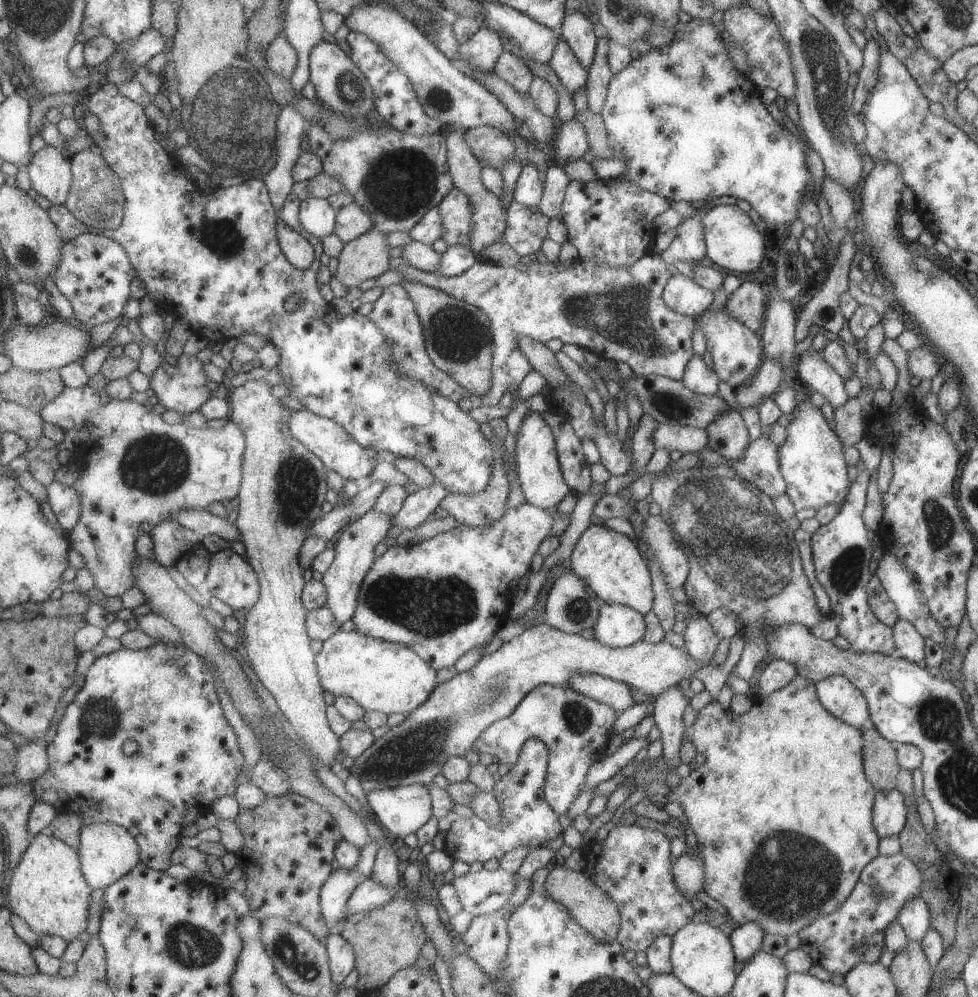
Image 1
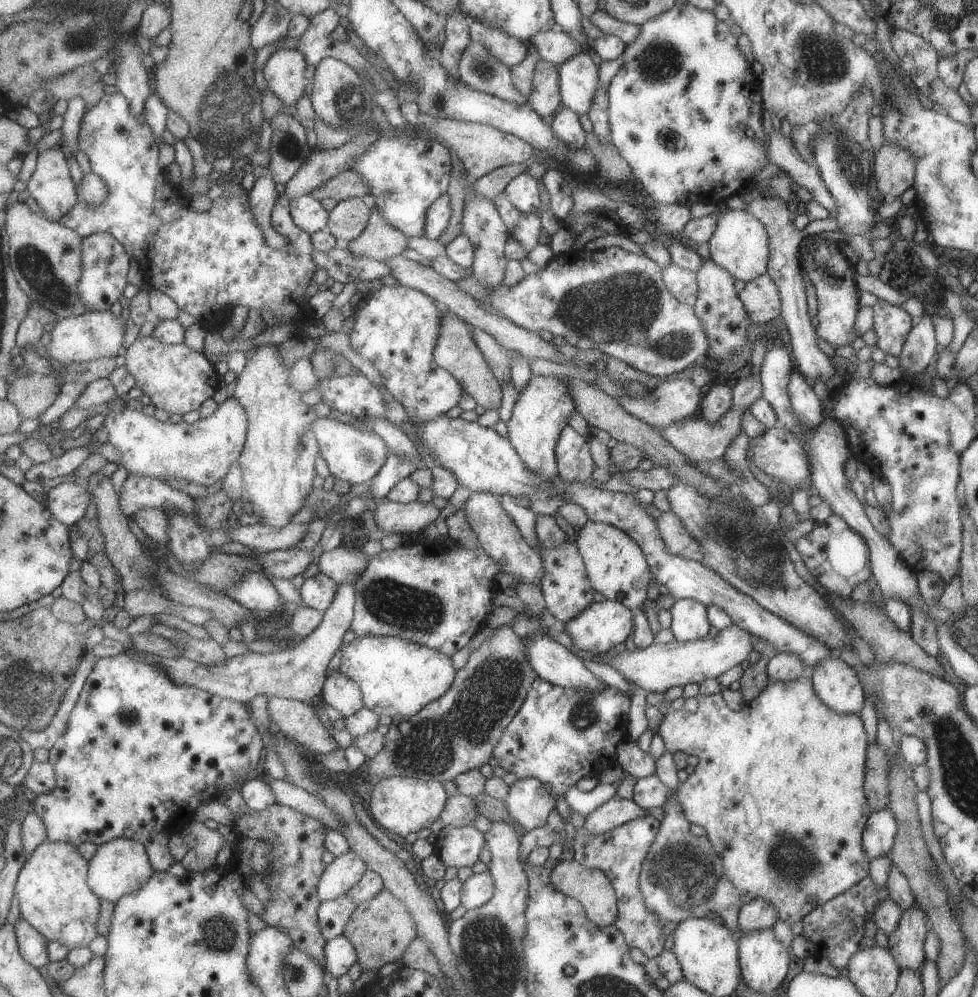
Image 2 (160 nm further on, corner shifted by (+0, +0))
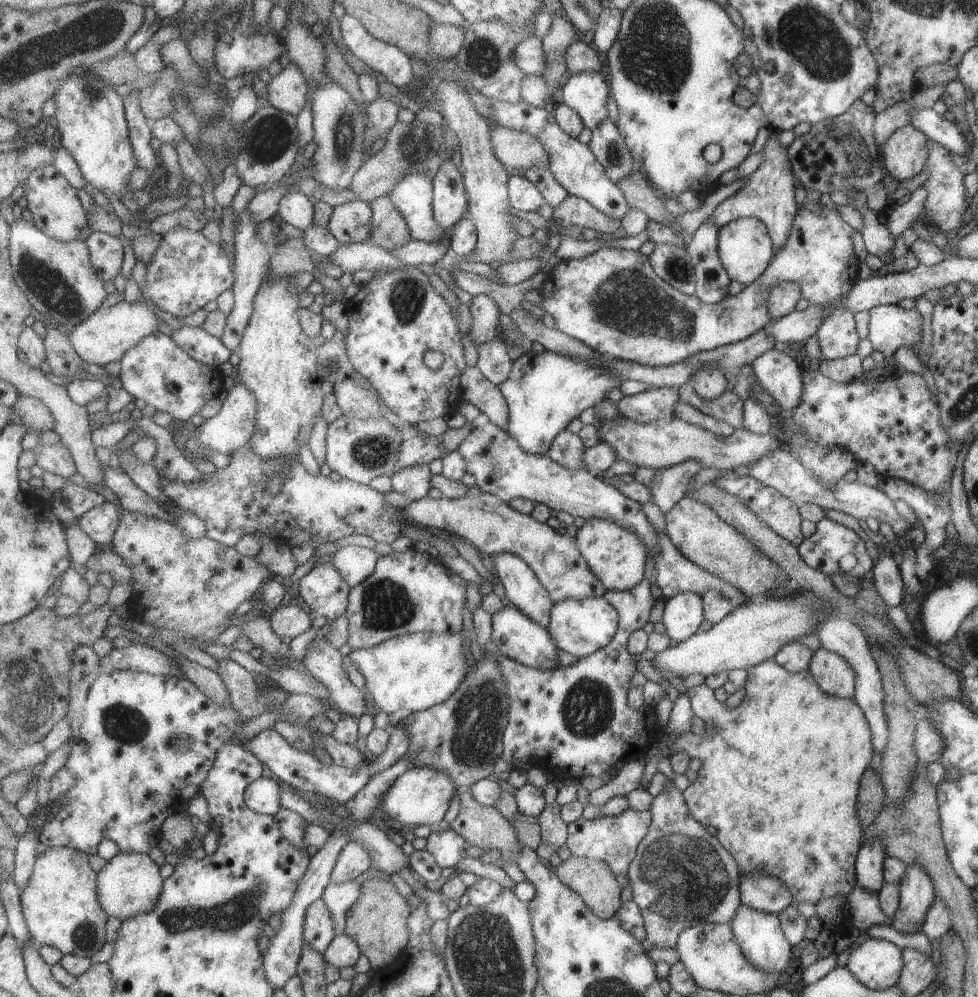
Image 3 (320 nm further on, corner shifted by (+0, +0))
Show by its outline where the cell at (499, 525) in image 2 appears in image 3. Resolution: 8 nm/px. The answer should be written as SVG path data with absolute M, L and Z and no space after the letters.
M511 553L494 555L492 561L493 571L505 585L508 600L524 615L547 629L554 602L531 565Z

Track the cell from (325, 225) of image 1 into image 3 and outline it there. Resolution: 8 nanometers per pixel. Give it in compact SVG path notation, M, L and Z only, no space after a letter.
M297 189L287 193L280 200L278 214L285 223L291 224L298 229L308 229L313 224L315 203L311 202L303 192Z

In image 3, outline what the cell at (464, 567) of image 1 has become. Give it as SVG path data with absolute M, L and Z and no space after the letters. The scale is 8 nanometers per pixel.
M413 549L402 552L392 552L381 556L375 572L352 588L350 606L345 616L349 619L348 640L352 650L368 649L379 646L392 638L411 633L436 632L452 633L464 631L464 610L467 608L467 584L462 576L446 567L437 558L421 556Z

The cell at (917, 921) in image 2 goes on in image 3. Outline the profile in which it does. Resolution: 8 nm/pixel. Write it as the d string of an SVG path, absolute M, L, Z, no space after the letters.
M917 863L907 865L898 880L898 893L898 907L891 926L902 933L915 932L936 896L928 872Z

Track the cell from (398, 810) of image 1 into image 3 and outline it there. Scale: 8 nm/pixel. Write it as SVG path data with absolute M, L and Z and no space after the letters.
M413 766L388 790L381 808L393 821L397 820L403 829L412 830L421 825L432 827L445 818L451 800L458 796L460 790L448 772L437 767Z

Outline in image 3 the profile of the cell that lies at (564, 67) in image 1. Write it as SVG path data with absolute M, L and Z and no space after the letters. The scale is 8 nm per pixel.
M572 73L565 79L562 100L571 105L590 131L607 119L607 84L601 73Z

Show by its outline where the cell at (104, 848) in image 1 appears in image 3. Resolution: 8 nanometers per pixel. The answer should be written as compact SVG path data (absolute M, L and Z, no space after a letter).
M119 853L108 860L104 870L98 874L100 903L109 915L121 922L151 912L157 906L163 889L161 865L145 853Z

